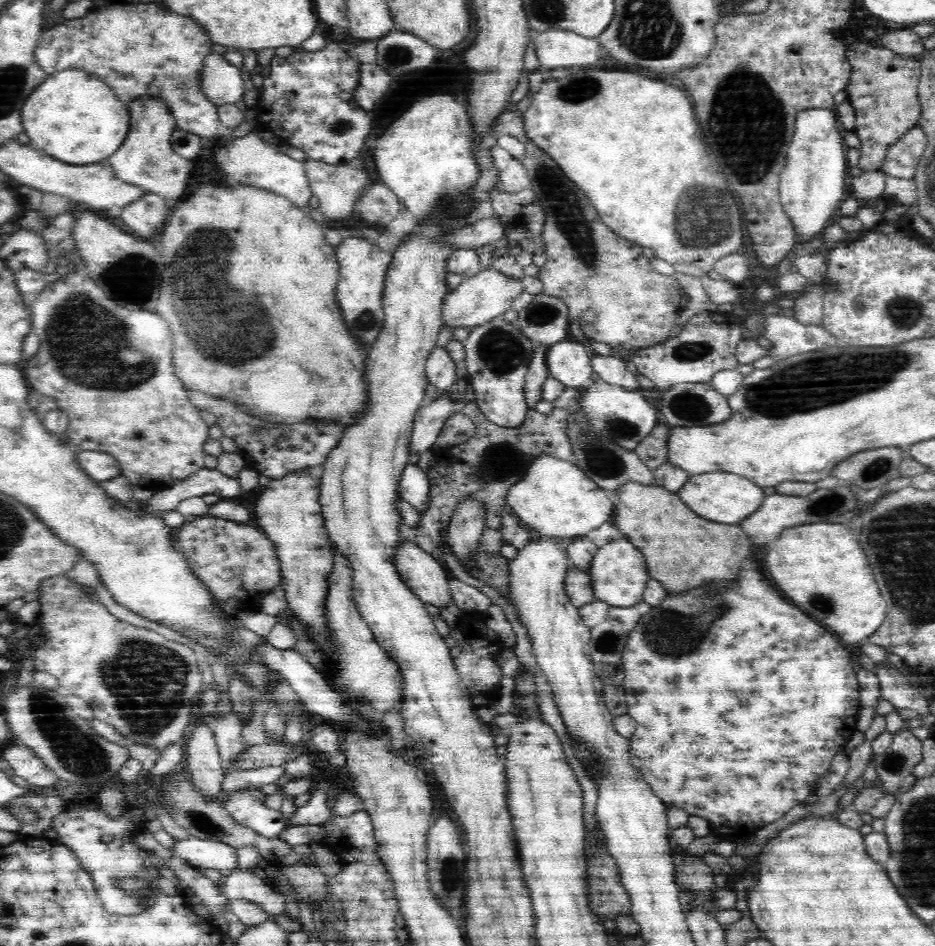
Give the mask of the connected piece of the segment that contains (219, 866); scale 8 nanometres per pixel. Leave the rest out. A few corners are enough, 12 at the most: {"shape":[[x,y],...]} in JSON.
{"shape":[[188,837],[172,857],[220,878],[236,870],[236,848]]}

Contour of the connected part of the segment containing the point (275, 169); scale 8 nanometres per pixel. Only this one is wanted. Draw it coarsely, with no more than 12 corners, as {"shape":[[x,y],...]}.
{"shape":[[254,131],[216,154],[231,187],[264,188],[304,206],[304,162]]}

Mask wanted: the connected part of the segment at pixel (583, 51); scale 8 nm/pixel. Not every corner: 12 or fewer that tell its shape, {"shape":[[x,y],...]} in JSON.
{"shape":[[566,29],[531,40],[544,68],[586,66],[600,58],[596,38]]}

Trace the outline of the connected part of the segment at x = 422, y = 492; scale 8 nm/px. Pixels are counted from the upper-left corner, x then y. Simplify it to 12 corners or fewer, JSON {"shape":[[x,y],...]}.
{"shape":[[411,461],[398,484],[399,496],[419,513],[428,508],[430,483]]}

